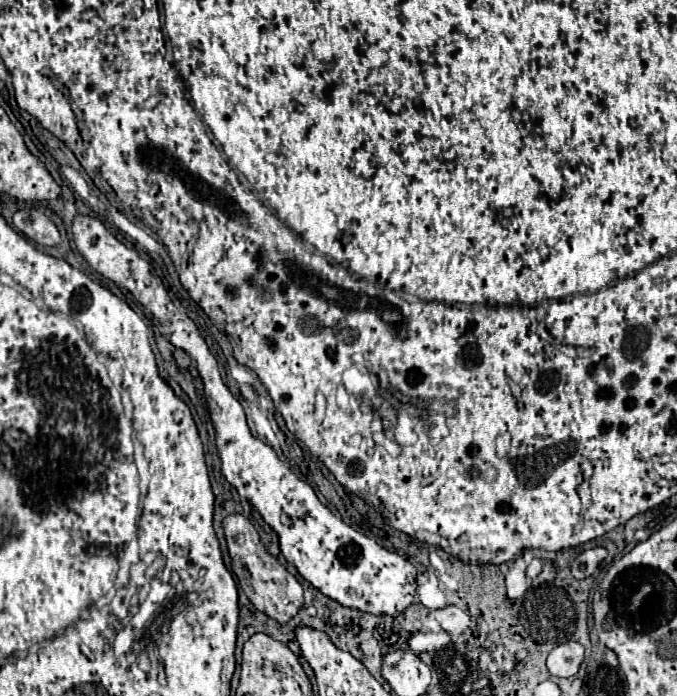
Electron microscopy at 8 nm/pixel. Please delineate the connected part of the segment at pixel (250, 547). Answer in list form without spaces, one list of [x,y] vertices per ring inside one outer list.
[[[243,514],[227,516],[223,520],[223,530],[225,530],[225,538],[227,538],[227,548],[231,554],[231,568],[237,576],[245,596],[251,600],[251,604],[277,622],[291,620],[303,606],[303,588],[297,582],[297,578],[293,574],[289,574],[281,566],[281,562],[265,550],[257,530],[249,522],[249,518],[245,518]]]

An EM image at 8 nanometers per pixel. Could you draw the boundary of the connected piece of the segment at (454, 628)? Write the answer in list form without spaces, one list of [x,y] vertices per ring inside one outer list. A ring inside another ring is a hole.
[[[447,606],[447,608],[441,608],[441,610],[433,610],[429,616],[435,618],[441,624],[441,628],[445,632],[449,632],[451,636],[465,632],[469,628],[469,622],[471,622],[469,614],[463,612],[457,606]]]

